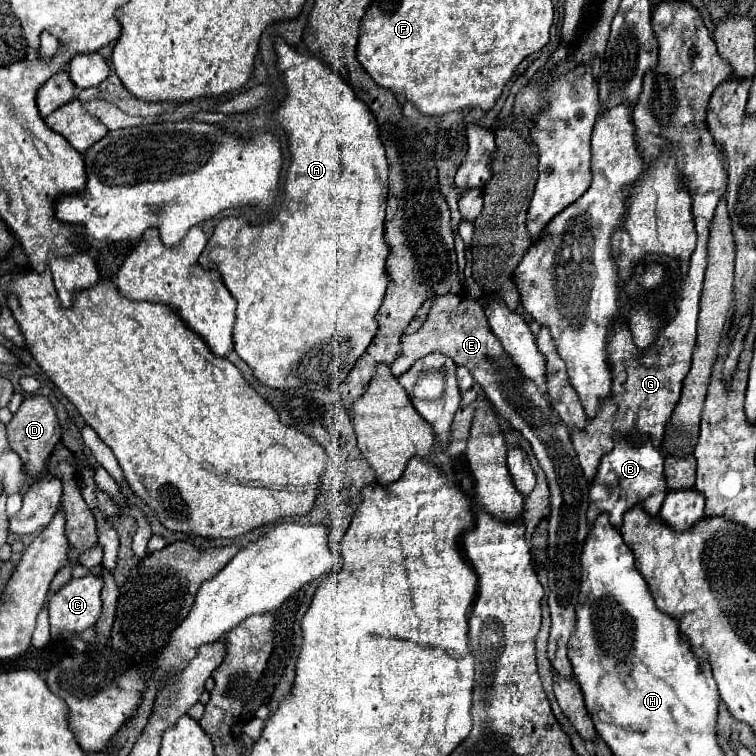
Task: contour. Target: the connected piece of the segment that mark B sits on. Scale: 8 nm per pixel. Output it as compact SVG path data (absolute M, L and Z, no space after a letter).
M623 437L623 439L615 439L613 443L615 443L613 449L601 457L597 475L589 483L589 511L587 511L587 519L593 521L599 513L605 511L609 515L609 521L619 529L621 521L623 521L623 513L635 503L641 503L649 515L657 515L659 507L661 507L661 503L665 499L665 493L667 493L667 483L665 483L665 475L663 475L663 453L657 447L653 447L651 441L643 443L639 439Z

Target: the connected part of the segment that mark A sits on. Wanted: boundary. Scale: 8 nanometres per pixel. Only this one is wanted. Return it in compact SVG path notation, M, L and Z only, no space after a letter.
M283 37L273 39L273 49L277 55L279 79L287 91L283 103L273 113L273 121L287 133L287 143L289 143L289 153L291 153L291 161L289 161L287 175L285 175L285 189L283 189L285 193L281 197L283 203L279 205L279 211L263 225L249 223L249 221L245 221L243 215L231 215L231 217L219 219L213 229L213 235L209 237L209 241L201 253L199 263L205 269L217 269L221 273L223 283L227 285L231 295L237 299L233 345L235 345L237 355L253 369L255 377L261 383L265 383L269 387L279 387L279 389L297 389L297 387L303 387L303 389L331 387L331 389L335 389L349 375L355 361L363 355L363 351L375 337L375 331L377 331L375 315L381 307L381 301L385 297L385 289L389 283L389 275L387 275L387 267L385 267L389 247L387 247L387 241L383 239L383 223L385 223L387 191L389 191L389 163L385 159L385 149L379 139L375 117L371 115L371 111L367 111L365 103L357 99L357 95L351 91L351 87L339 75L335 75L333 69L327 67L327 63L323 63L321 57L317 57L309 51L303 51L303 53L297 51Z

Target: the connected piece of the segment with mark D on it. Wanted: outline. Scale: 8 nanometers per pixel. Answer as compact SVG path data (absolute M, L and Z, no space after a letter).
M41 395L23 399L19 411L13 415L11 423L7 425L7 437L9 437L11 449L23 459L27 471L31 471L31 473L41 471L47 457L53 453L53 449L61 437L61 427L57 423L57 413L55 413L53 403Z

